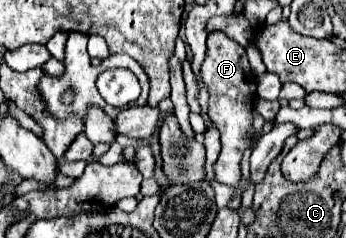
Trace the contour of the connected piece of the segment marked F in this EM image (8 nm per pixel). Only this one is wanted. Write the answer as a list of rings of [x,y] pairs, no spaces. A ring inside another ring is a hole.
[[[213,32],[207,40],[207,56],[201,66],[201,78],[209,86],[209,116],[217,130],[221,132],[221,154],[219,160],[213,164],[215,176],[221,184],[227,184],[235,190],[233,198],[229,200],[231,210],[241,210],[241,192],[239,192],[239,180],[241,180],[241,170],[239,162],[249,146],[247,130],[253,122],[253,102],[257,98],[257,84],[255,84],[255,74],[249,68],[245,48],[227,38],[221,32]]]

